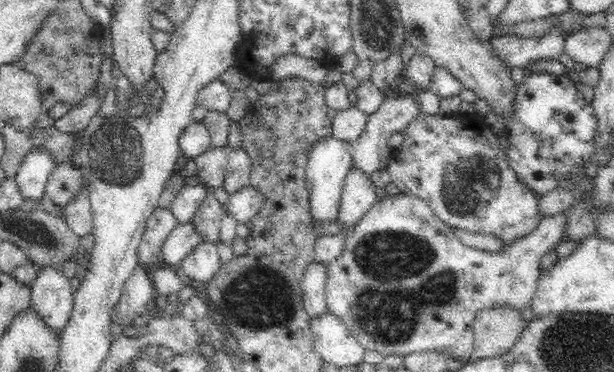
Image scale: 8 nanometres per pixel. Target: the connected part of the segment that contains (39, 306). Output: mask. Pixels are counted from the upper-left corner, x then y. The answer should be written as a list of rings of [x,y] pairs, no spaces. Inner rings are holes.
[[[45,267],[31,284],[32,310],[48,332],[59,337],[69,324],[75,304],[70,282],[62,270]]]

